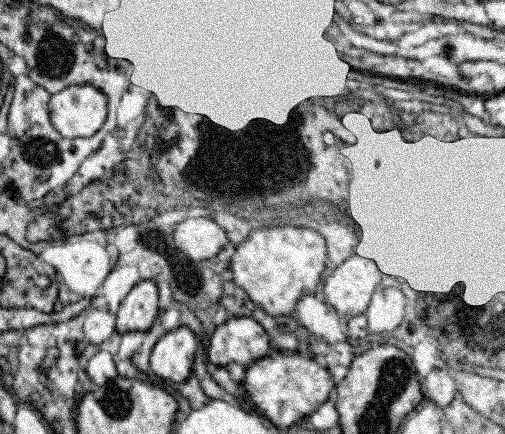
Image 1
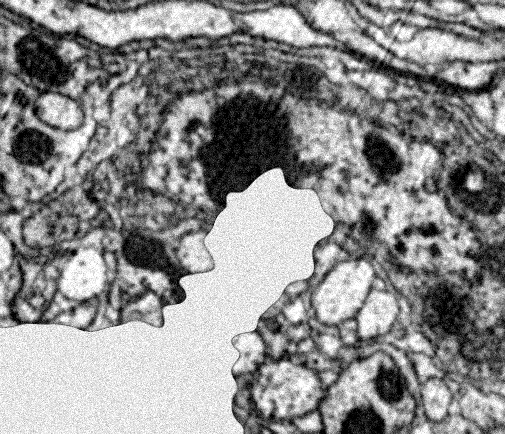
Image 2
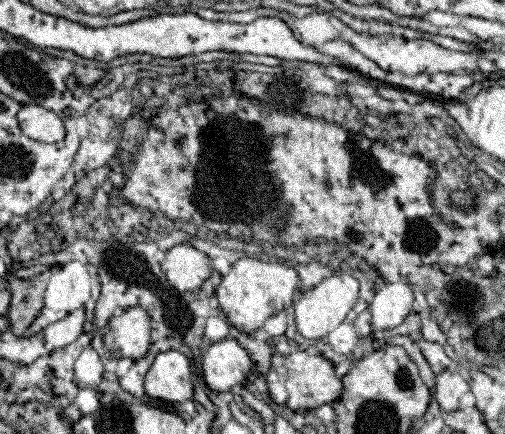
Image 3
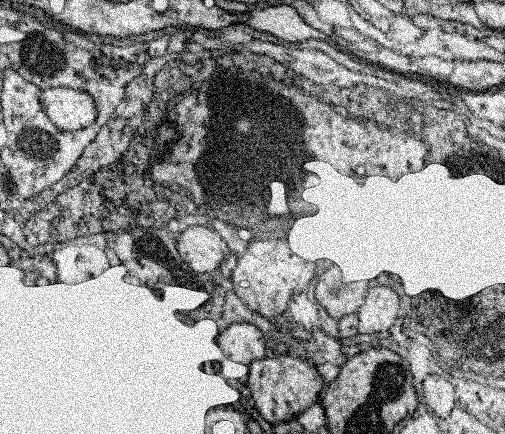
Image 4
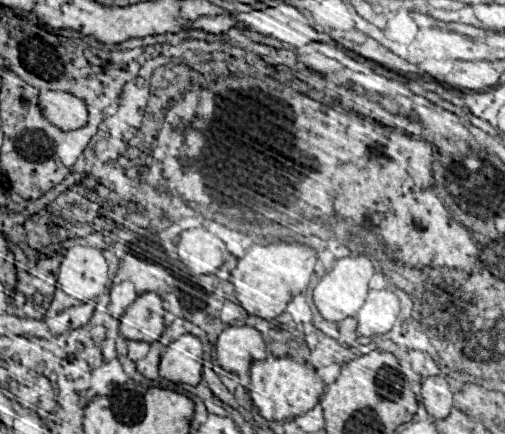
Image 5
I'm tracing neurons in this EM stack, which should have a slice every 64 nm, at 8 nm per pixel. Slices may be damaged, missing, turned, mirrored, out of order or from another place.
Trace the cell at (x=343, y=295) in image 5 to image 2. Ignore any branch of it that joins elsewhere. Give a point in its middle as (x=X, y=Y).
(x=341, y=295)

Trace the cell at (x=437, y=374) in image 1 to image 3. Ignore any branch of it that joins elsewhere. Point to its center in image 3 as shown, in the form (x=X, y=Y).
(x=451, y=387)

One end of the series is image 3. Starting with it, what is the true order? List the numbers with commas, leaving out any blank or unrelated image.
3, 2, 5, 4, 1

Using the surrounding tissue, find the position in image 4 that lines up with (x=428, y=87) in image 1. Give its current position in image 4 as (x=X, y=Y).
(x=429, y=84)

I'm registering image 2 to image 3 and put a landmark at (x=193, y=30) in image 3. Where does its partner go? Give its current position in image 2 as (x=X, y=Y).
(x=208, y=18)

